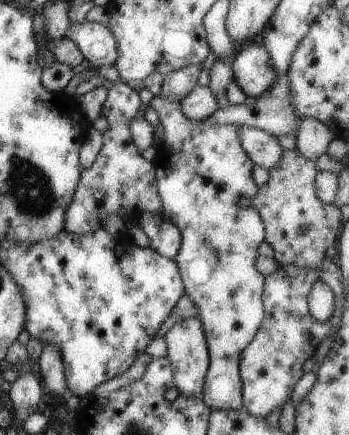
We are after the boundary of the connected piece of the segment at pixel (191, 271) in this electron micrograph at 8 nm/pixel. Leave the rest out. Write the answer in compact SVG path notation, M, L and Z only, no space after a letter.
M160 93L157 96L153 96L148 103L159 117L159 125L162 131L162 137L160 143L157 144L157 153L153 160L150 160L150 164L154 169L155 187L160 199L163 218L166 218L179 230L180 248L177 255L172 260L176 263L180 278L182 280L182 286L184 288L184 294L189 296L189 300L193 302L193 306L197 308L197 320L201 322L203 328L203 334L205 334L206 347L208 350L208 368L205 372L205 378L203 378L203 388L201 388L201 400L202 403L210 410L241 410L242 408L242 394L241 394L241 378L238 371L239 354L241 350L247 346L248 342L251 342L251 338L255 336L257 328L259 328L259 322L263 318L263 307L261 302L261 292L263 286L264 276L255 270L255 258L258 256L259 244L264 242L264 229L262 226L261 218L257 213L257 210L252 207L239 208L236 202L238 198L254 198L257 193L257 186L254 184L255 179L252 177L252 169L254 165L251 160L246 156L246 153L241 148L239 139L239 127L235 124L223 124L214 125L213 123L204 123L203 120L197 121L196 119L186 118L180 111L179 101L167 101Z

